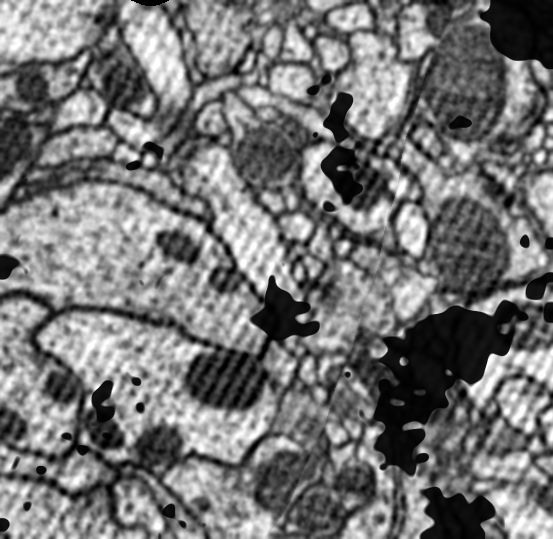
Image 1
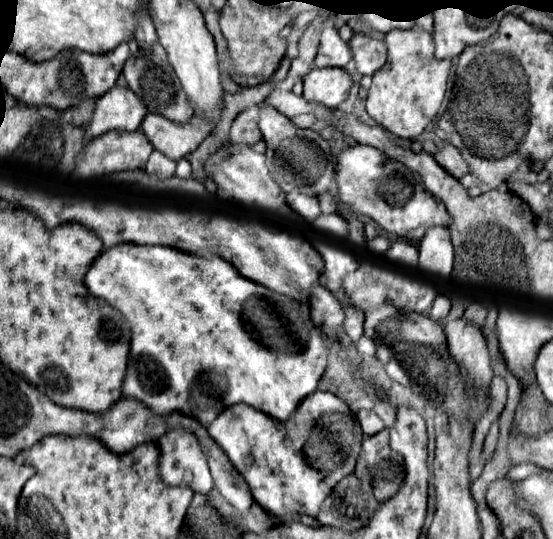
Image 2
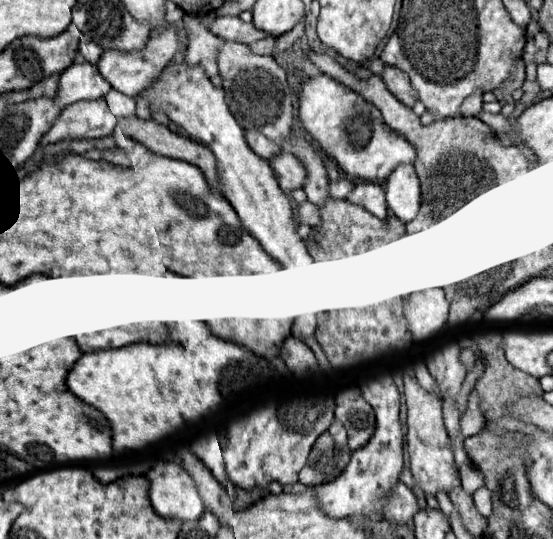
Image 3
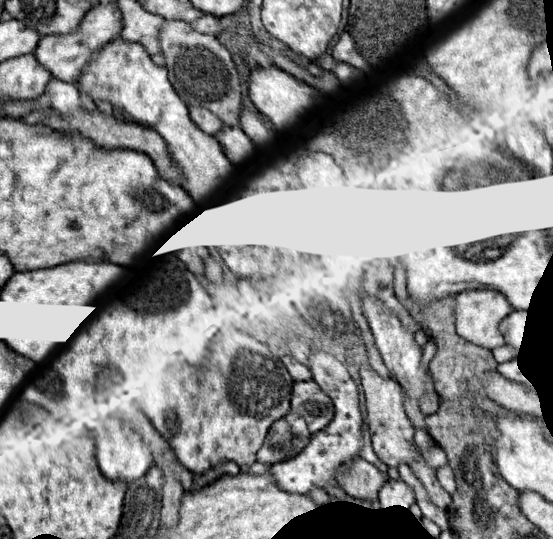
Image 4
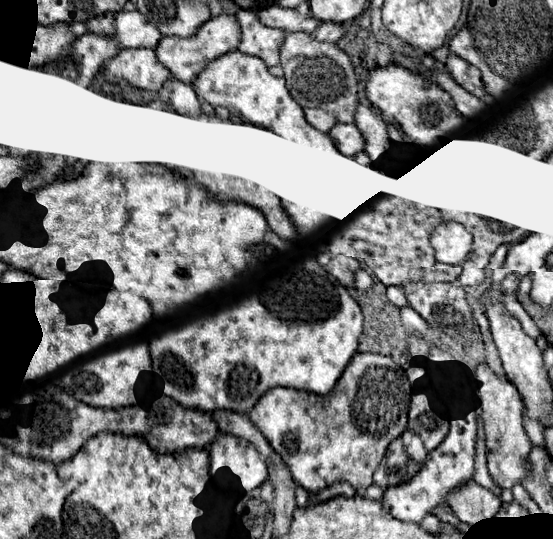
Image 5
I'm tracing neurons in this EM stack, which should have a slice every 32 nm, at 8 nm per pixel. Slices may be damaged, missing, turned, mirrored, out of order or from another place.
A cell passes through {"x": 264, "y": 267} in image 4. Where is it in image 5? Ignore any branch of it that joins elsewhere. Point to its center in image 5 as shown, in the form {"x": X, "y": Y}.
{"x": 383, "y": 229}

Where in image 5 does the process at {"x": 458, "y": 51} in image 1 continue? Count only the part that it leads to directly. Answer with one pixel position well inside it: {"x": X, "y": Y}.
{"x": 530, "y": 40}

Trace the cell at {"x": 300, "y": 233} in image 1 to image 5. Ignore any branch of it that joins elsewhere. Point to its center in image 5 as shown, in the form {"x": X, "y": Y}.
{"x": 345, "y": 137}

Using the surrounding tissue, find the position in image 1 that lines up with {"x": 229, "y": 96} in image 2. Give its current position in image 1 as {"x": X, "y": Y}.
{"x": 195, "y": 86}

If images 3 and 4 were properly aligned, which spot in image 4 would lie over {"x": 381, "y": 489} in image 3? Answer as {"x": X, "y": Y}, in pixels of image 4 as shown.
{"x": 344, "y": 466}

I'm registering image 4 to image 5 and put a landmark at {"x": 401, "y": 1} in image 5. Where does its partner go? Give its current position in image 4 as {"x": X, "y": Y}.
{"x": 280, "y": 4}

